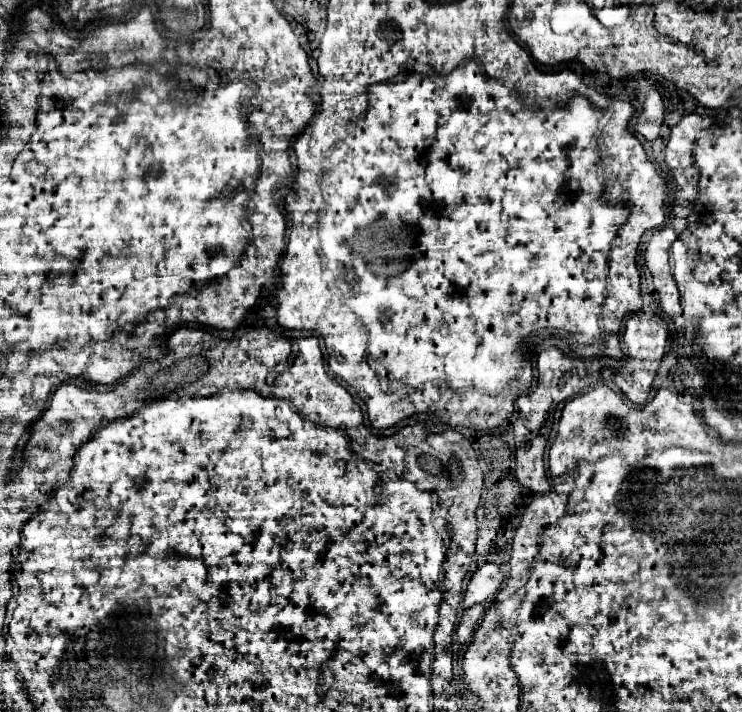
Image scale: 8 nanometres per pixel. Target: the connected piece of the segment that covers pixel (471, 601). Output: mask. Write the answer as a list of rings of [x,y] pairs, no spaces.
[[[490,563],[490,565],[482,565],[476,569],[476,573],[472,575],[466,595],[464,595],[464,609],[480,603],[490,607],[496,601],[496,593],[500,591],[504,583],[504,575],[500,571],[498,565]]]

